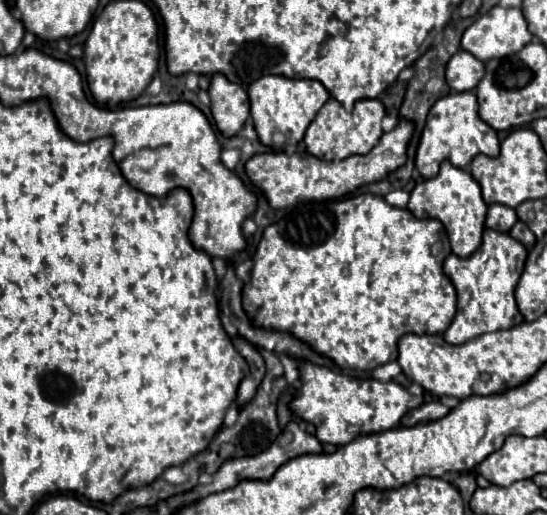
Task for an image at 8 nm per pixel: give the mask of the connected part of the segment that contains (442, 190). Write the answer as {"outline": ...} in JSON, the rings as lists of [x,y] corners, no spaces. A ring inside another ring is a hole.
{"outline":[[[444,161],[440,167],[440,173],[432,179],[426,179],[424,183],[416,185],[410,193],[408,209],[414,213],[414,217],[434,217],[442,221],[450,235],[450,247],[452,253],[458,257],[468,257],[474,253],[482,243],[482,231],[484,231],[484,219],[488,205],[482,199],[480,185],[474,181],[474,177],[466,169],[454,167],[450,161]]]}

